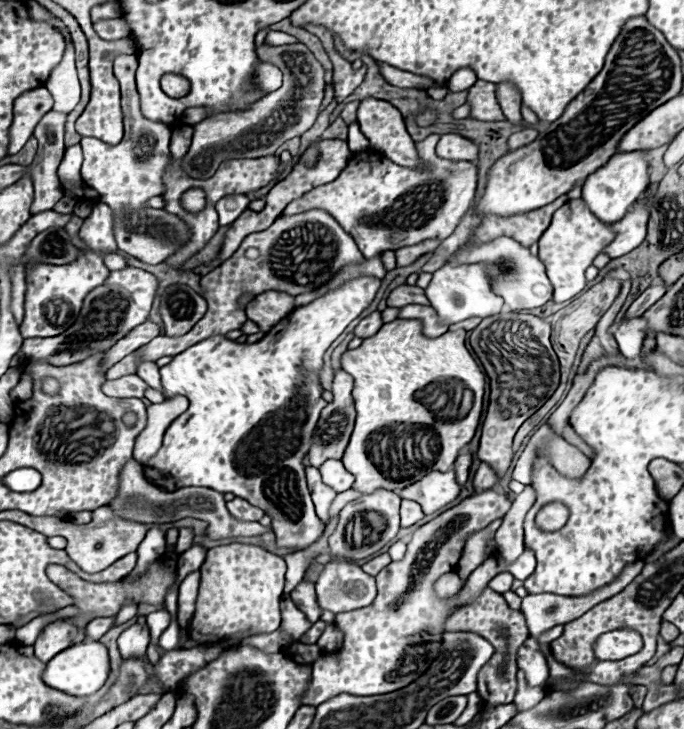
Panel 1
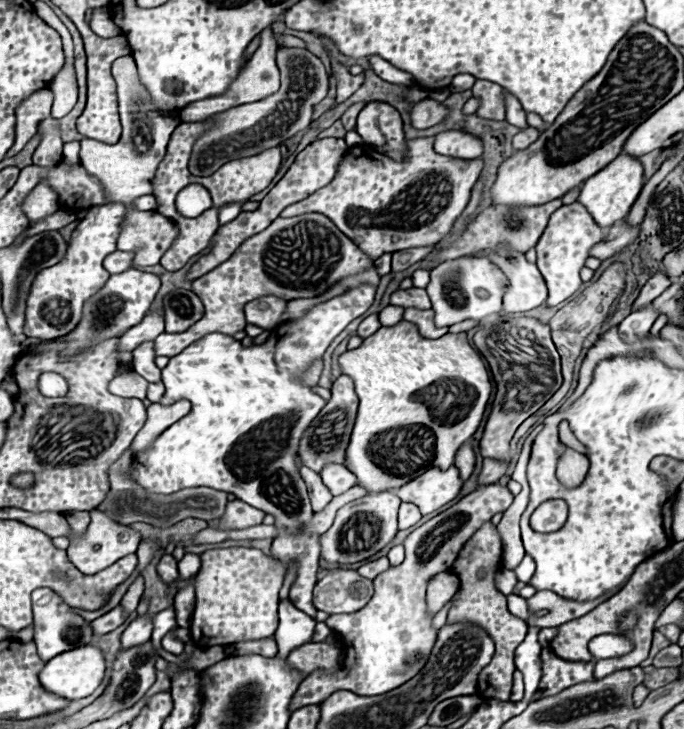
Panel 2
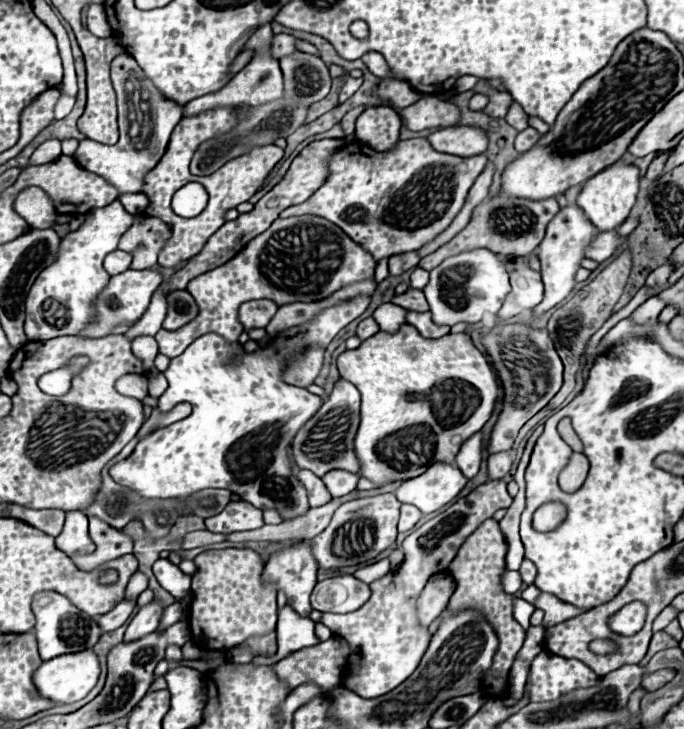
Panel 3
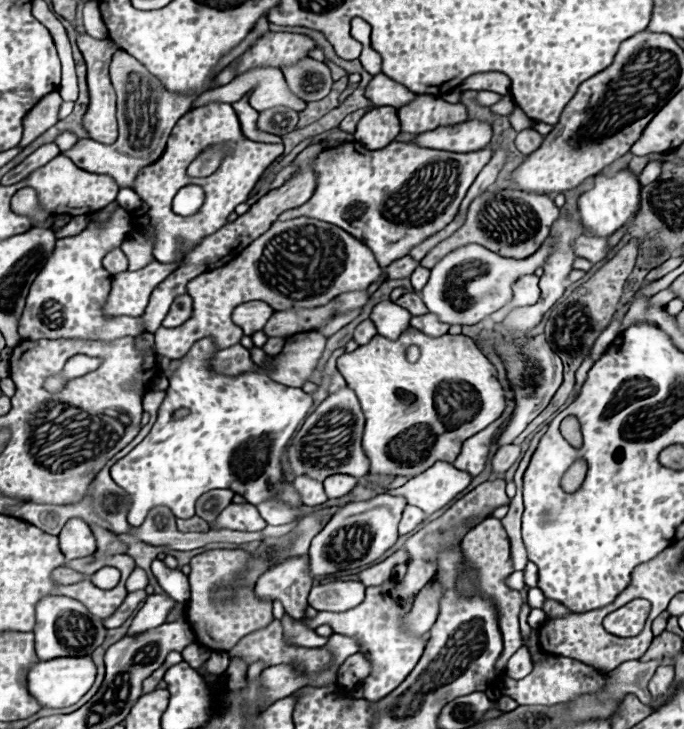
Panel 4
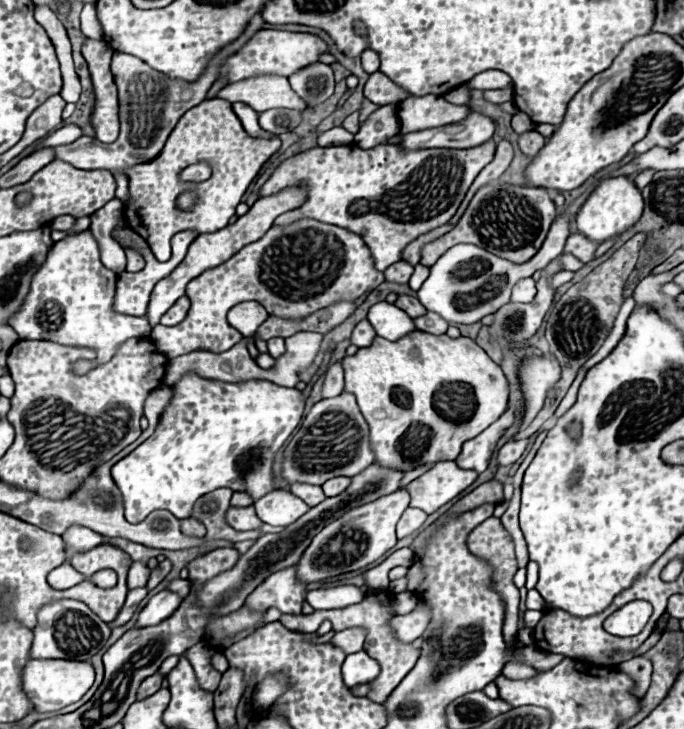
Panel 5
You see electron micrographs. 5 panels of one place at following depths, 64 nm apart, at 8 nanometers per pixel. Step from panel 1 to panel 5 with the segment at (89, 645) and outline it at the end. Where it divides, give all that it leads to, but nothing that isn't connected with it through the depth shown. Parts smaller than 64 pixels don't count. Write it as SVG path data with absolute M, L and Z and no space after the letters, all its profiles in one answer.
M30 660L22 670L22 690L30 698L36 712L54 712L68 704L78 702L92 684L94 684L94 668L90 662Z

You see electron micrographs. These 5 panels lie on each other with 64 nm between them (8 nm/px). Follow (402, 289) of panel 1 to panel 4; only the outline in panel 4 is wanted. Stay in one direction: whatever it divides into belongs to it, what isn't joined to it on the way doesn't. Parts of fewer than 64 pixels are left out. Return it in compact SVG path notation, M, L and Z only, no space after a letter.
M418 292L402 294L402 296L396 300L396 304L398 304L398 306L402 306L402 308L406 308L412 316L422 316L422 314L426 314L426 312L428 312Z

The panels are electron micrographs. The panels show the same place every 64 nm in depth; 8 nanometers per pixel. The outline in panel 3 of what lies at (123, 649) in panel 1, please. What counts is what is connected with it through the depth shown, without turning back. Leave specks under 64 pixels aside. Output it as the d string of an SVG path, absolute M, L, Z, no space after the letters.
M152 600L144 608L140 608L138 614L128 624L128 630L124 634L124 642L132 642L132 640L138 640L138 638L154 632L158 628L158 624L160 624L162 614L164 614L164 606L160 602L156 602L156 600Z

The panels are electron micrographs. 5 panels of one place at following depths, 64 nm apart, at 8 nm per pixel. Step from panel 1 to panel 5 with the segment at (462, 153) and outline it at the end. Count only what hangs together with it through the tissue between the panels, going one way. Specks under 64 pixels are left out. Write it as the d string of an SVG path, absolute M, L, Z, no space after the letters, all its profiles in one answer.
M468 110L468 116L460 122L428 128L420 132L402 134L402 142L398 144L402 150L426 150L426 148L474 148L490 140L494 134L494 122L484 114L474 114Z

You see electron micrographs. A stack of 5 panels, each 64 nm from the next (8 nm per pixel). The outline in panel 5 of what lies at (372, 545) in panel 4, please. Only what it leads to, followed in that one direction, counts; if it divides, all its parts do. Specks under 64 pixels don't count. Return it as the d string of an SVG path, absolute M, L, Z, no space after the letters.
M400 488L366 506L358 506L356 510L350 510L342 518L324 526L296 564L298 580L304 584L324 582L326 578L360 570L382 558L396 544L396 522L408 506L410 494L406 492L406 488Z

